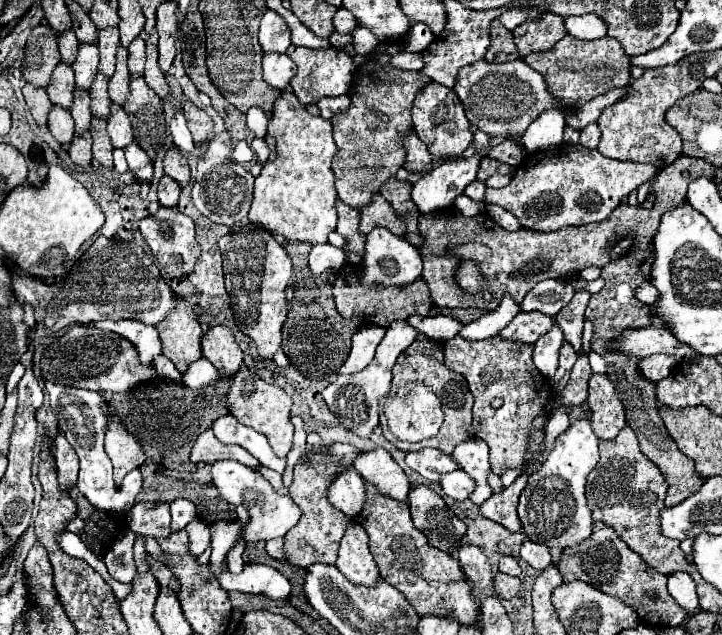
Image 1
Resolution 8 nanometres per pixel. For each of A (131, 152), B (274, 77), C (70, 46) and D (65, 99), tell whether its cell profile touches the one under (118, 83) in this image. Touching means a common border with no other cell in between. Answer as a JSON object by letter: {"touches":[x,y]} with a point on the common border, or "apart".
{"A":"apart","B":"apart","C":"apart","D":"apart"}

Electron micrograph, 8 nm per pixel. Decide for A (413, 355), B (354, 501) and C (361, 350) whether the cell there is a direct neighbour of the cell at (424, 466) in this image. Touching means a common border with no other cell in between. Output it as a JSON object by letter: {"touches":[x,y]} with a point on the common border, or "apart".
{"A":{"touches":[430,447]},"B":"apart","C":"apart"}

